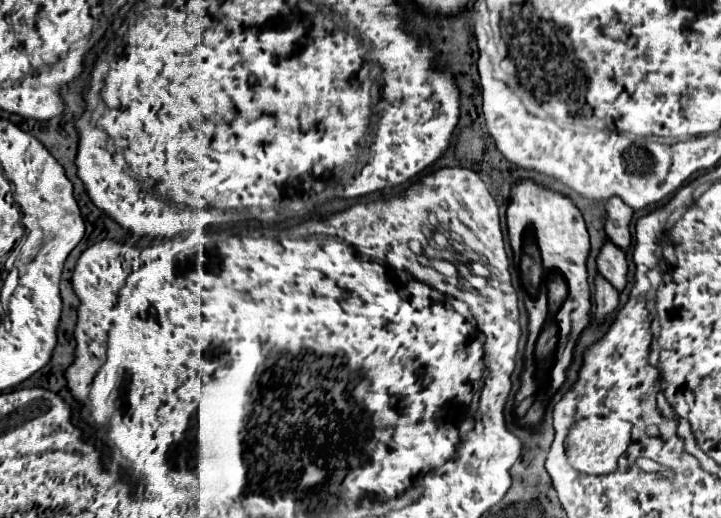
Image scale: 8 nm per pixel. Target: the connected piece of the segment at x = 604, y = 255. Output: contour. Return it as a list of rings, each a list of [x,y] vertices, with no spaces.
[[[609,240],[601,248],[601,254],[597,258],[597,266],[599,266],[599,274],[603,274],[603,278],[617,292],[621,292],[625,288],[625,284],[627,284],[627,260],[625,260],[625,254]]]

